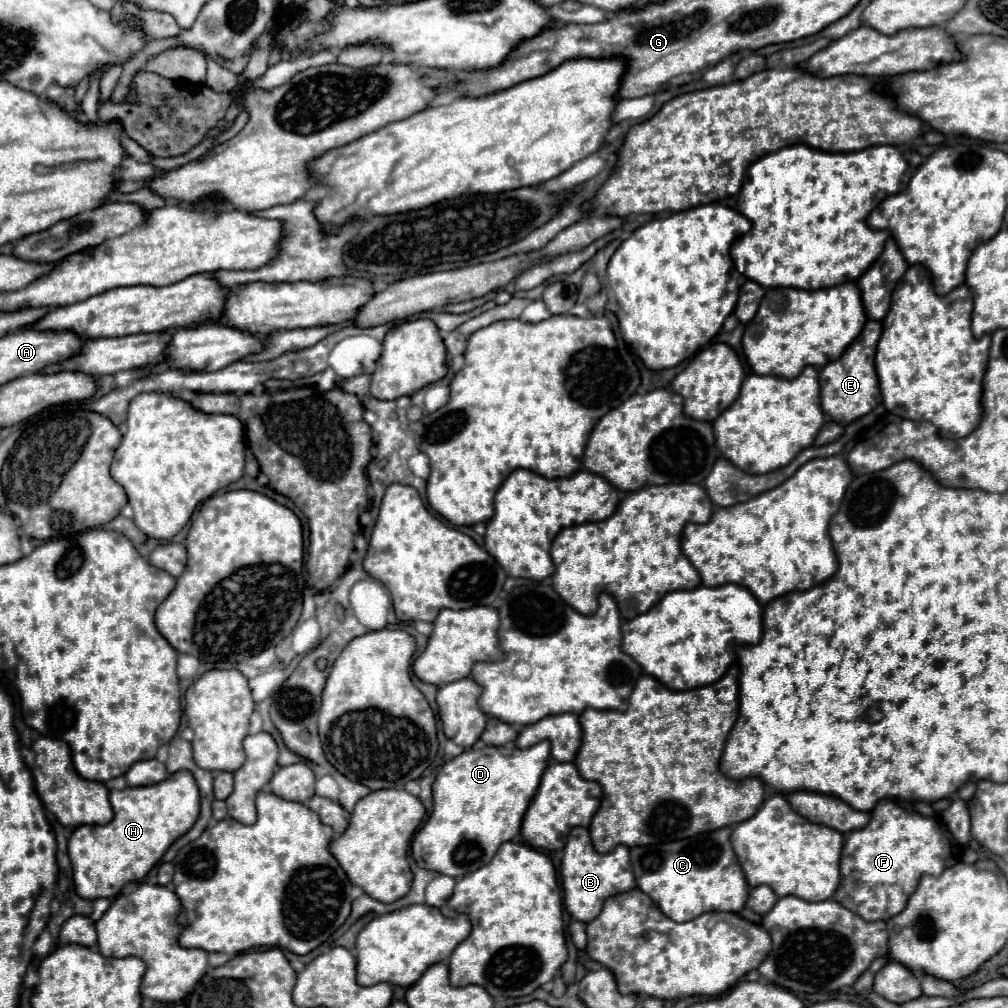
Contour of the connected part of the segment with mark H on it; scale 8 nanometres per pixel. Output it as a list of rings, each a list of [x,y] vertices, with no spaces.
[[[188,771],[174,773],[174,777],[168,777],[148,787],[112,789],[110,805],[114,809],[114,819],[108,825],[80,825],[68,839],[68,855],[74,871],[74,885],[76,893],[82,899],[116,897],[124,885],[144,879],[146,873],[162,859],[166,849],[196,823],[196,817],[200,813],[200,797],[196,781]]]

